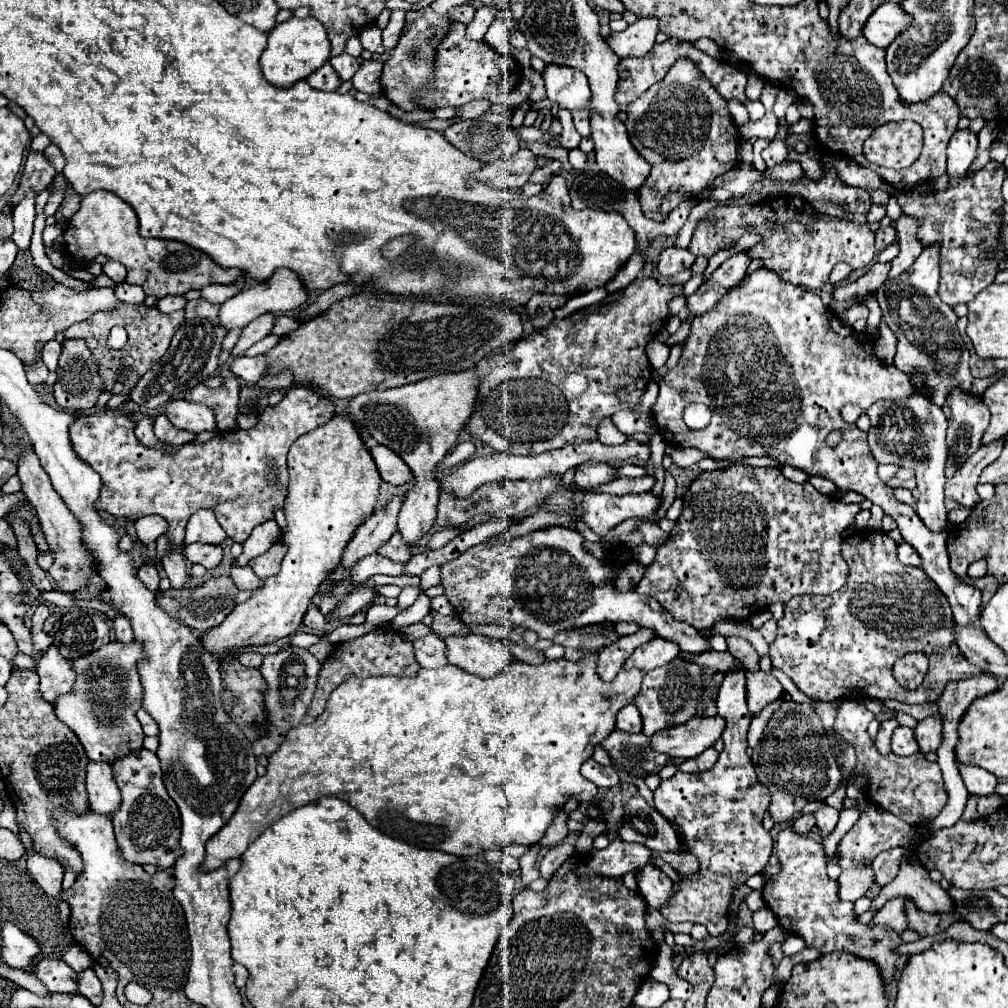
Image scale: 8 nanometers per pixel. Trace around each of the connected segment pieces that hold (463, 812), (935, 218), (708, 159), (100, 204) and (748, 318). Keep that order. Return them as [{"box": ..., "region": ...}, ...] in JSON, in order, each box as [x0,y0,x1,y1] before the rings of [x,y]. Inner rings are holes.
[{"box":[201,653,643,871],"region":[[[585,653],[585,659],[581,659],[581,663],[545,661],[539,667],[533,667],[533,665],[527,665],[527,663],[515,659],[515,661],[511,661],[511,665],[507,669],[503,669],[501,673],[497,673],[495,677],[489,677],[489,679],[469,675],[453,665],[445,665],[439,669],[419,669],[419,673],[415,677],[403,677],[403,679],[399,679],[399,677],[367,677],[367,679],[351,677],[351,679],[347,679],[331,693],[325,713],[321,717],[317,717],[317,721],[313,725],[299,725],[299,727],[291,729],[285,743],[271,755],[267,773],[247,789],[247,793],[243,795],[243,799],[239,803],[239,809],[235,811],[235,817],[231,817],[231,821],[215,837],[211,837],[211,841],[207,841],[207,855],[205,855],[201,869],[213,871],[213,869],[223,867],[233,857],[241,857],[245,853],[247,845],[253,843],[267,827],[271,827],[283,815],[287,815],[295,807],[303,807],[307,803],[317,801],[319,797],[327,797],[327,795],[339,797],[341,801],[355,807],[375,829],[379,829],[395,839],[401,839],[409,845],[423,847],[423,849],[437,849],[437,851],[459,855],[459,857],[471,857],[481,851],[503,849],[511,843],[535,845],[545,835],[547,827],[553,823],[553,815],[555,815],[553,807],[563,805],[569,797],[575,797],[577,801],[593,801],[597,797],[597,787],[591,781],[587,781],[579,773],[579,769],[581,769],[583,761],[587,761],[593,755],[593,747],[597,743],[601,743],[607,737],[607,733],[611,733],[611,729],[615,729],[617,711],[623,709],[627,703],[631,703],[635,693],[639,693],[639,689],[641,689],[643,673],[639,673],[639,669],[629,669],[629,671],[621,669],[619,675],[611,683],[603,683],[603,681],[599,681],[599,677],[595,673],[595,661],[597,661],[597,653]]]},{"box":[895,163,1003,307],"region":[[[987,163],[981,171],[975,173],[973,179],[949,181],[947,191],[935,191],[931,197],[921,197],[913,191],[899,191],[895,195],[903,213],[921,221],[919,239],[923,247],[933,243],[941,245],[939,297],[951,307],[971,301],[979,291],[989,287],[997,275],[997,265],[1003,261],[1003,255],[999,253],[1003,179],[1003,165]]]},{"box":[625,59,739,223],"region":[[[679,59],[659,85],[629,103],[625,127],[631,145],[653,167],[643,193],[639,193],[639,203],[643,213],[659,223],[679,203],[701,193],[707,183],[739,163],[739,131],[729,117],[727,101],[705,77],[701,79],[695,63],[687,59]]]},{"box":[63,191,241,295],"region":[[[93,191],[83,197],[81,209],[69,221],[63,235],[69,253],[77,261],[91,261],[97,255],[105,255],[127,267],[127,283],[143,287],[147,295],[185,295],[191,289],[203,289],[211,283],[231,285],[239,279],[241,269],[221,267],[211,257],[191,245],[171,239],[143,239],[139,235],[139,221],[129,203],[119,199],[111,191]]]},{"box":[653,267,981,625],"region":[[[761,267],[741,285],[731,289],[731,293],[723,297],[723,305],[719,305],[719,309],[711,309],[711,313],[691,321],[691,333],[685,339],[685,351],[679,363],[673,367],[673,371],[667,371],[659,383],[659,397],[653,407],[655,423],[661,431],[669,433],[663,437],[665,443],[699,449],[715,461],[729,463],[743,457],[769,455],[809,475],[831,479],[841,491],[861,493],[867,501],[879,505],[885,515],[897,521],[897,529],[903,541],[907,541],[919,553],[921,569],[939,585],[939,589],[949,599],[955,621],[959,625],[979,621],[981,591],[951,573],[947,533],[933,533],[923,525],[913,507],[895,501],[893,489],[877,477],[877,461],[867,449],[867,435],[857,429],[855,423],[845,423],[841,419],[841,407],[847,403],[869,409],[879,399],[903,399],[911,395],[909,377],[893,365],[881,363],[873,355],[873,345],[875,339],[869,333],[857,333],[853,327],[845,325],[839,317],[833,315],[833,311],[821,301],[819,295],[807,293],[807,289],[799,289],[797,285],[787,285],[785,281],[779,281],[775,273]],[[693,401],[705,403],[711,409],[713,417],[709,427],[689,429],[683,423],[683,409]],[[835,429],[843,431],[843,441],[831,449],[825,445],[825,437]]]}]

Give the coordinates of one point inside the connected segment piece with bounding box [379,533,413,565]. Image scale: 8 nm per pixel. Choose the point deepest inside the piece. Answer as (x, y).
(396, 549)

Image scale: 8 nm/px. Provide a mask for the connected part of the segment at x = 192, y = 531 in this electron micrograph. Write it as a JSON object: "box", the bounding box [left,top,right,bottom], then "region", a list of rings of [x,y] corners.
{"box":[185,509,227,545],"region":[[[199,509],[191,515],[187,523],[187,537],[185,543],[207,543],[207,545],[221,545],[227,539],[223,527],[217,523],[215,513],[209,509]]]}

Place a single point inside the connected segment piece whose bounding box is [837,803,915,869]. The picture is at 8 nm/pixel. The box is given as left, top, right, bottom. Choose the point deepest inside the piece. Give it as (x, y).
(876, 831)

